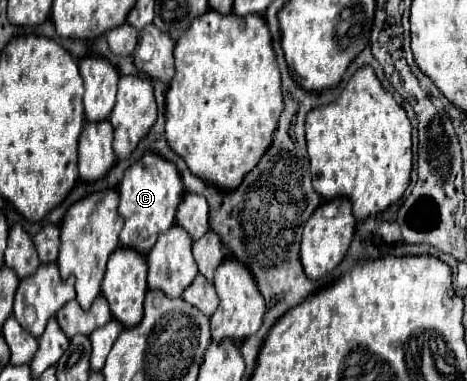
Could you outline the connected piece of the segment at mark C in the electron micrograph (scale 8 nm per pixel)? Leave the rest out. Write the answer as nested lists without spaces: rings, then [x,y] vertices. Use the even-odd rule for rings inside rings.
[[[147,153],[141,161],[131,165],[125,171],[125,177],[119,185],[119,213],[125,217],[125,227],[119,235],[123,247],[131,247],[143,255],[147,255],[161,231],[167,231],[175,223],[177,207],[185,195],[183,181],[177,167],[171,161],[165,161],[159,155]]]

